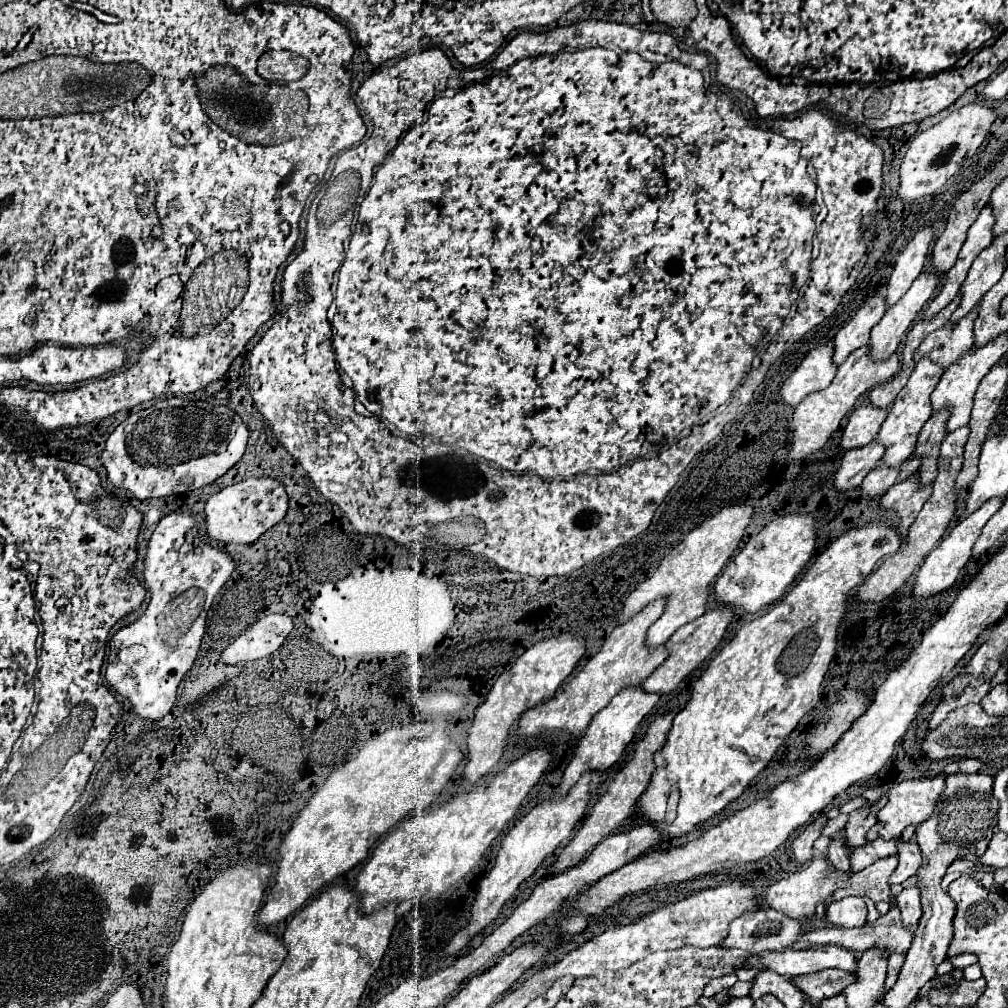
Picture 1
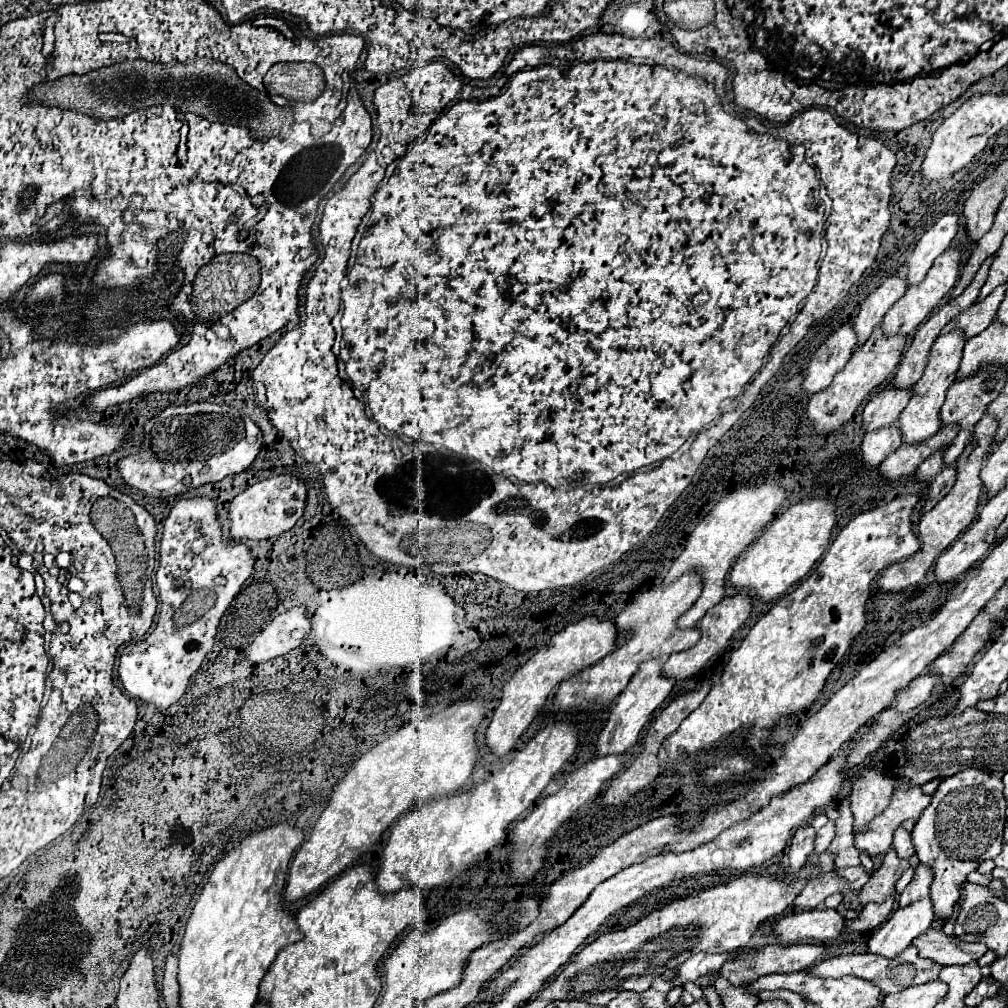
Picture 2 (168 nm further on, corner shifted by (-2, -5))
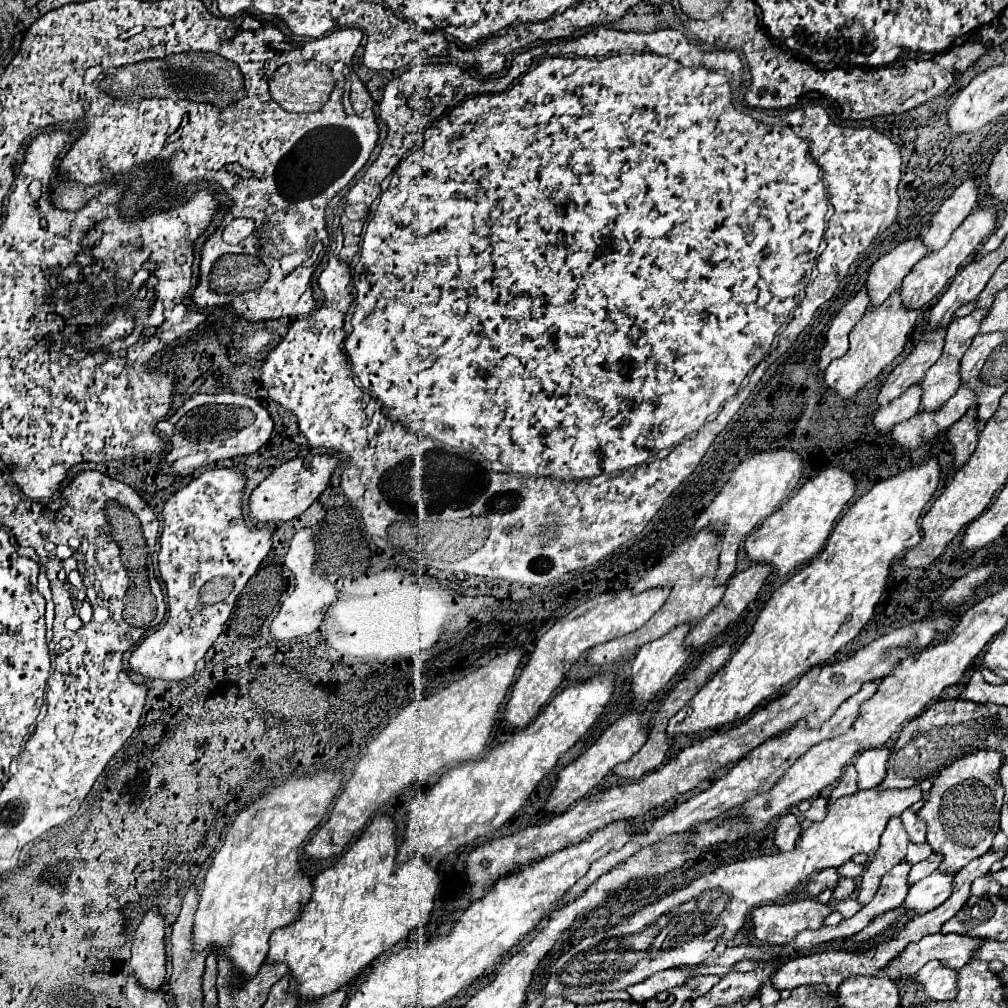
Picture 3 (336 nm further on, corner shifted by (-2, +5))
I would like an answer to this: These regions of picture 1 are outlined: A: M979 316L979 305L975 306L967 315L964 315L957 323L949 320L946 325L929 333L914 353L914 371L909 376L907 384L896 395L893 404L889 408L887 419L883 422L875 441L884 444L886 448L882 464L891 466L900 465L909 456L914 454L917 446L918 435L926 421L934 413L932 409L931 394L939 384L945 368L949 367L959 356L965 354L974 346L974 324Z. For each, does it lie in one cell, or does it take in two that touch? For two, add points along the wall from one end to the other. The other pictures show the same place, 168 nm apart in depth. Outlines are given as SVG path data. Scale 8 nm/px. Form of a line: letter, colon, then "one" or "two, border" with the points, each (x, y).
A: two, border (915, 361), (925, 355), (944, 368)

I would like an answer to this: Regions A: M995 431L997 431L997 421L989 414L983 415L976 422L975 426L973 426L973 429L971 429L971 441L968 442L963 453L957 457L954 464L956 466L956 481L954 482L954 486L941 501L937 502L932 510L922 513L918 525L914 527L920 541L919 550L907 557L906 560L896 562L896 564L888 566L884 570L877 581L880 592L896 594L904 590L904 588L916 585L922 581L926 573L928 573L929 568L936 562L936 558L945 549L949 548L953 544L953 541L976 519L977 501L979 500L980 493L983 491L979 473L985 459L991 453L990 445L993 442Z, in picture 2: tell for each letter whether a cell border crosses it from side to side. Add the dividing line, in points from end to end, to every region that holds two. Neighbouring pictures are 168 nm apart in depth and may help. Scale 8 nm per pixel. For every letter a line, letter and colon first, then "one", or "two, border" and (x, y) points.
A: one

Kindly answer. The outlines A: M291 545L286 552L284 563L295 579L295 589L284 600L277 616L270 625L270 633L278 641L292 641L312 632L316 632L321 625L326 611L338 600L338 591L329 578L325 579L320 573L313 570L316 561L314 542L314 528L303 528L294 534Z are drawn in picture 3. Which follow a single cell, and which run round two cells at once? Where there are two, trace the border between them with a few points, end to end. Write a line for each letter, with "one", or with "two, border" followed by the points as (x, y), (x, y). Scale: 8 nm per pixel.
A: one

